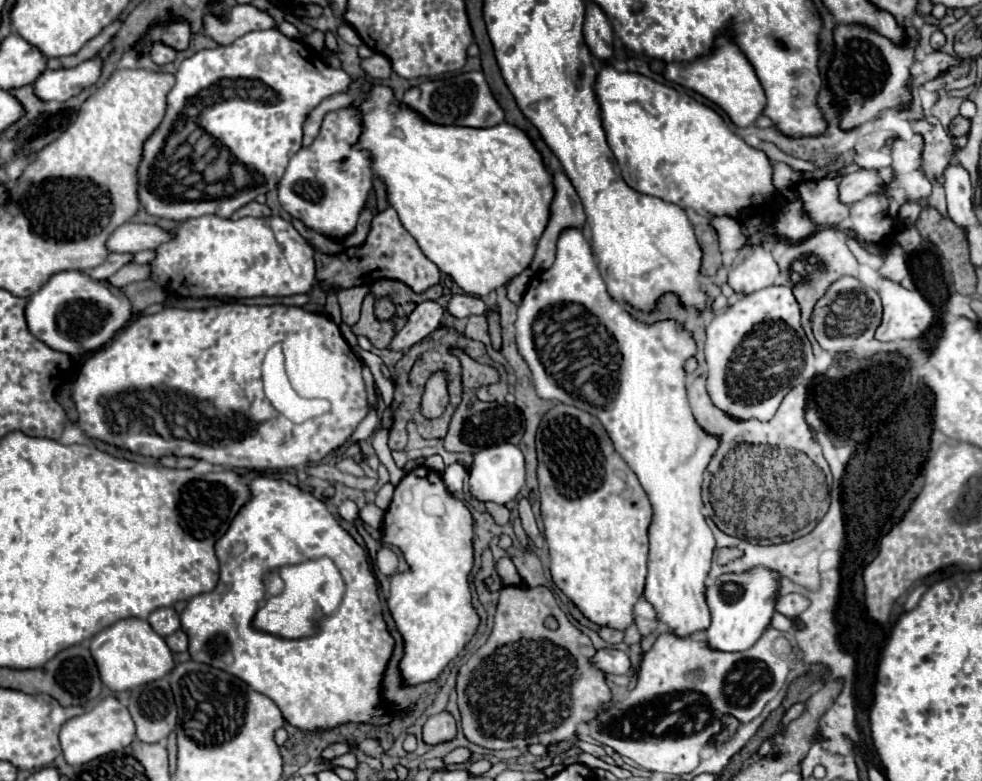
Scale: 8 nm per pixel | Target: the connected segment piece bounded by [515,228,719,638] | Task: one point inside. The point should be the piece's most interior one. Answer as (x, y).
(583, 348)

